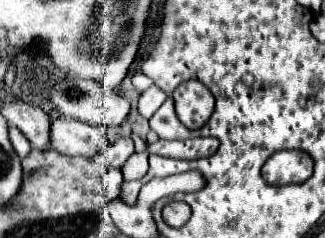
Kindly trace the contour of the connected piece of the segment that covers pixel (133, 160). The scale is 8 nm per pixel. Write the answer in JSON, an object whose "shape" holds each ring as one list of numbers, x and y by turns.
{"shape":[[134,152,122,166,122,174,126,182,142,178,146,172,148,172,148,152]]}

